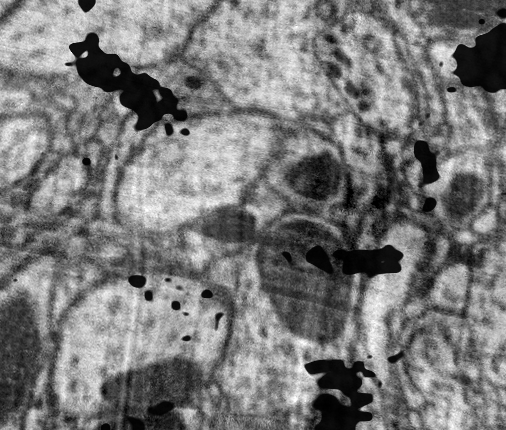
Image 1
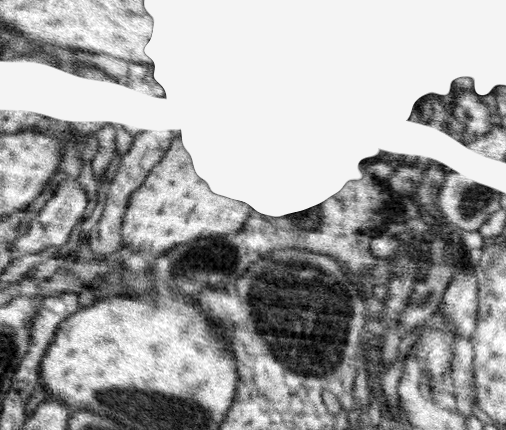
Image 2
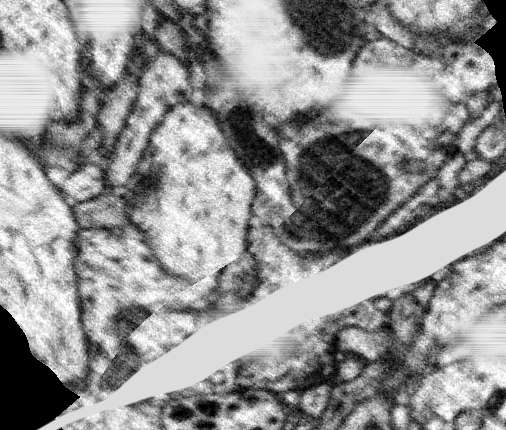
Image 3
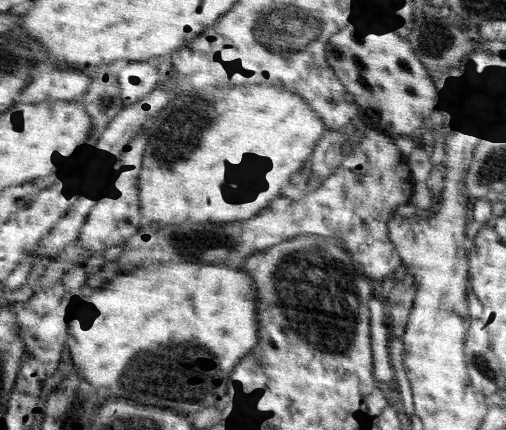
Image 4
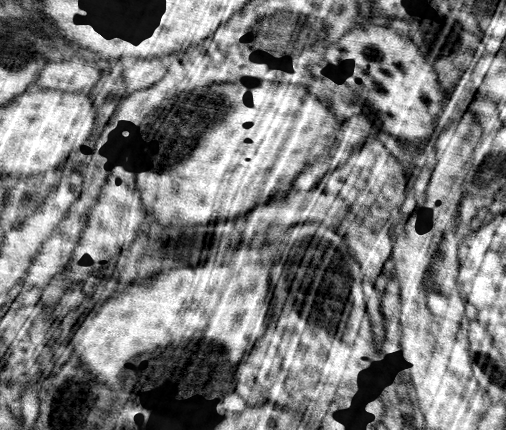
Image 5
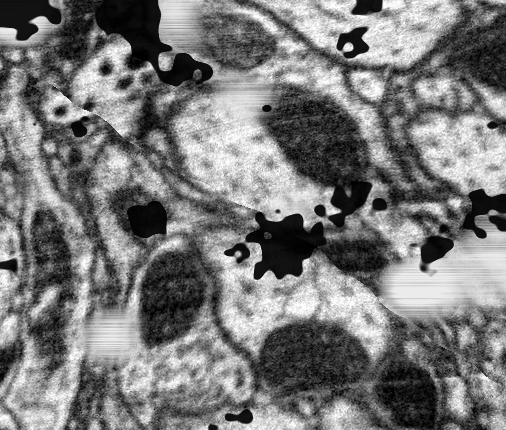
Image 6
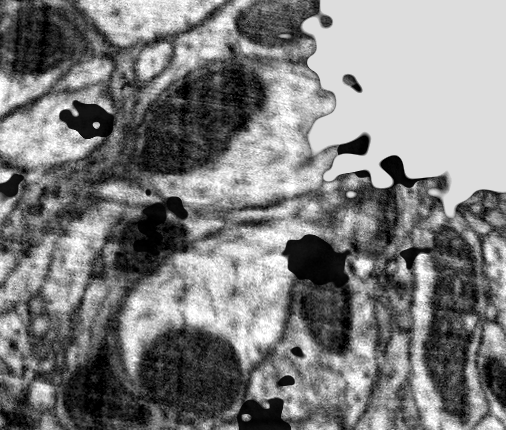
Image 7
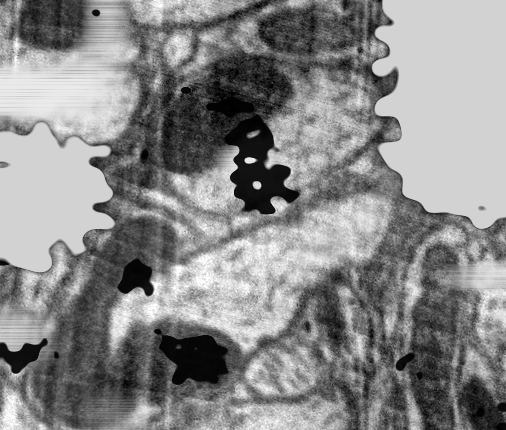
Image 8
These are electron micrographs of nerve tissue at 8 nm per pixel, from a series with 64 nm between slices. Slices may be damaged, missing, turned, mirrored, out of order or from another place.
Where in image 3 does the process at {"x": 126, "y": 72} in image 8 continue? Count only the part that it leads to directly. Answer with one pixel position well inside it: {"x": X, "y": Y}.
{"x": 35, "y": 29}

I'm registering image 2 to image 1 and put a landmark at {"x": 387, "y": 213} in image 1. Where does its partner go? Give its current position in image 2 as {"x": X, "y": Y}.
{"x": 384, "y": 233}

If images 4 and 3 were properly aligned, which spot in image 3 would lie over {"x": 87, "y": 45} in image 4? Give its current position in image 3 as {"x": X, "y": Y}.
{"x": 21, "y": 179}

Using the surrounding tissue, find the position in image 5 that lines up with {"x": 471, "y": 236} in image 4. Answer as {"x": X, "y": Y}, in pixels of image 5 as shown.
{"x": 456, "y": 242}

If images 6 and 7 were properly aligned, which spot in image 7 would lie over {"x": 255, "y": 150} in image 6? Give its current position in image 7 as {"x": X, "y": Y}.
{"x": 261, "y": 135}

